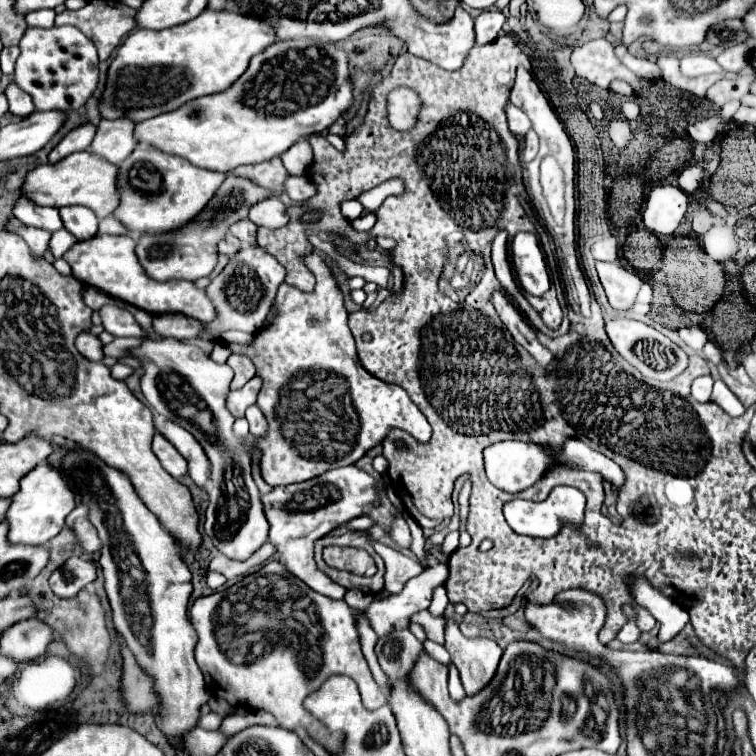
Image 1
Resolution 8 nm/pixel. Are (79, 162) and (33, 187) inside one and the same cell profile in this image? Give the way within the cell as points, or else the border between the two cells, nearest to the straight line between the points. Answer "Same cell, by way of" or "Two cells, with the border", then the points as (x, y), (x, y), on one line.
Same cell, by way of (58, 174)

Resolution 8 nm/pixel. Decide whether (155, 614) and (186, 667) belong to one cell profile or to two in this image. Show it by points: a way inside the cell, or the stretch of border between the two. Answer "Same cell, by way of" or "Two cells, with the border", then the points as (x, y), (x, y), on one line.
Same cell, by way of (159, 626)

